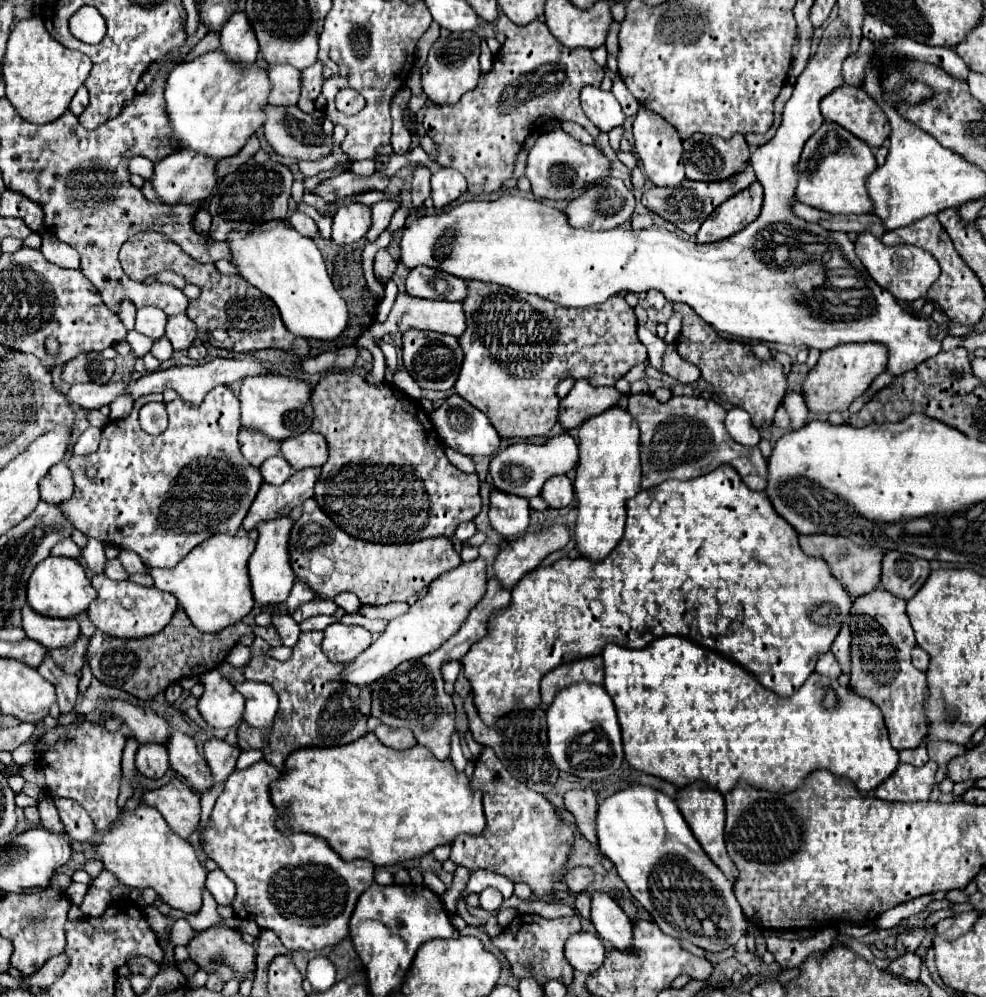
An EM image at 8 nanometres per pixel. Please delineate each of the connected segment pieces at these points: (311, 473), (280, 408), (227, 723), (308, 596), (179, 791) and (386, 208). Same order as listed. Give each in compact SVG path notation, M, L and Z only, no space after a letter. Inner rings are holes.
M307 468L295 472L285 484L261 484L245 520L243 528L249 532L259 522L287 516L295 506L303 504L307 498L313 498L313 486L319 480L321 468Z
M261 374L243 378L241 386L241 424L271 436L271 440L285 440L303 434L311 428L313 406L311 406L311 386L295 376L285 374Z
M217 668L205 672L199 680L205 686L205 692L197 702L201 718L213 728L237 726L243 718L245 698L235 690L231 682L221 676Z
M295 580L295 584L293 584L293 590L291 590L291 594L289 594L289 598L287 598L287 612L291 614L297 606L301 606L303 602L311 602L311 600L319 600L319 594L317 592L313 592L303 580Z
M173 778L163 788L143 792L143 800L145 804L157 808L169 828L183 840L189 840L191 834L199 828L201 796L187 788L179 778Z
M395 196L395 198L387 198L387 200L377 202L377 204L371 206L371 210L373 210L373 224L371 224L369 232L367 232L367 240L369 242L375 242L379 238L379 234L389 228L391 216L399 208L399 204L401 204L401 198Z

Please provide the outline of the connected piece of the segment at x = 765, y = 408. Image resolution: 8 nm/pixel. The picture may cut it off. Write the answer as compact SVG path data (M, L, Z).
M675 304L675 310L683 314L683 328L675 342L679 356L701 368L703 380L707 380L713 386L715 394L723 402L749 412L755 428L769 428L773 424L773 414L787 390L787 376L783 372L783 366L777 360L759 360L749 346L745 348L743 344L727 344L689 306Z

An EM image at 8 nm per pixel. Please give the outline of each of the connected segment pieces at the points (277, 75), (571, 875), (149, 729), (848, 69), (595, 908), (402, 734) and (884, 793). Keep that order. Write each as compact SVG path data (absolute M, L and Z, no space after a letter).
M289 64L269 68L273 90L269 104L273 106L295 106L301 94L301 72Z
M577 866L577 868L565 872L563 882L567 884L567 888L569 888L573 894L579 894L581 890L587 890L589 884L593 882L593 872L591 872L589 868Z
M109 700L105 702L103 710L123 718L125 726L131 730L131 734L137 738L139 744L151 744L151 742L167 744L171 736L169 722L151 708L147 714L147 710L141 706L131 706L129 702L121 702L121 700Z
M863 38L859 50L855 52L855 56L849 56L843 62L843 78L845 78L845 82L849 86L861 86L863 84L865 66L867 66L871 54L873 54L873 42L867 40L867 38Z
M605 892L591 894L591 922L597 934L613 948L629 950L633 940L633 924L619 908L617 900Z
M385 724L377 726L375 728L375 736L387 746L387 748L393 748L393 750L407 750L407 748L413 748L417 742L415 742L415 736L403 728L387 728Z
M933 760L921 768L899 764L895 774L875 790L875 798L887 802L925 802L935 784L935 772L937 764Z

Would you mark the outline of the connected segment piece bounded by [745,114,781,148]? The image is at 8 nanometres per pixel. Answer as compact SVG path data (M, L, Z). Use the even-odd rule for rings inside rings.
M777 114L777 116L775 116L775 124L773 124L765 134L747 134L747 136L745 136L747 144L749 144L749 146L753 146L753 148L757 148L757 146L763 146L765 142L769 142L769 140L775 136L775 130L777 130L779 122L781 122L781 116Z

